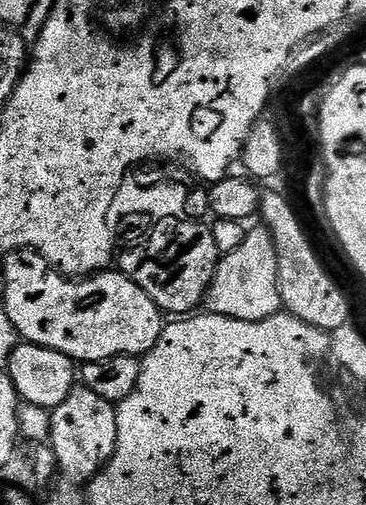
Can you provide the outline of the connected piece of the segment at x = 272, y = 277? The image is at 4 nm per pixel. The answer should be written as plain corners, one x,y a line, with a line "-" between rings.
265,226
251,227
244,242
236,250
219,259
218,269
210,283
208,308
215,316
227,316
244,322
260,322
278,315
282,308
282,295
278,289
278,263
276,246

